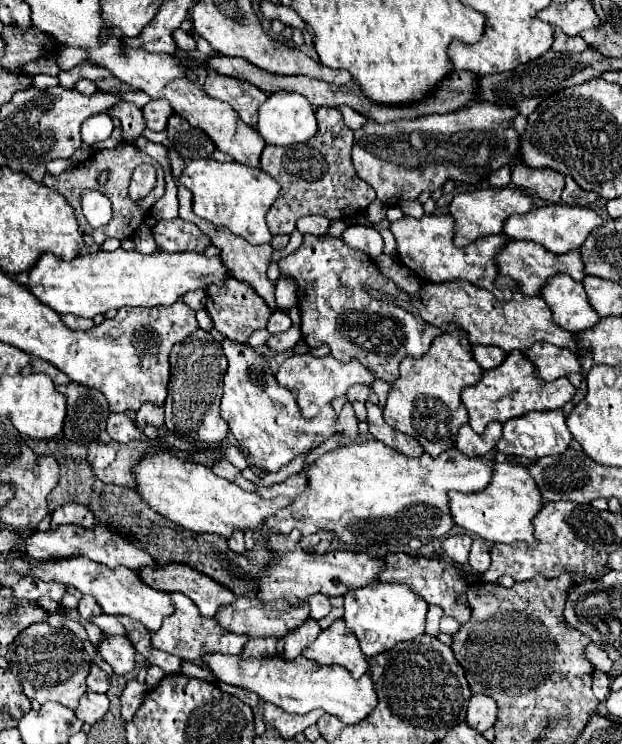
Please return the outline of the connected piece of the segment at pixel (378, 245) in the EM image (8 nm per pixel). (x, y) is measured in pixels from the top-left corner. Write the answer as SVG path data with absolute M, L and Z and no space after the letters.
M350 225L342 233L342 239L344 239L344 243L352 245L354 249L368 253L372 259L382 255L382 249L384 249L382 235L376 229L370 229L370 227L364 227L364 225L356 225L356 227Z

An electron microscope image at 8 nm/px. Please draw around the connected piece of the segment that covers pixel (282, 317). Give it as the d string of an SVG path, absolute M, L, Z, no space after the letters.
M274 311L272 317L270 317L270 321L268 321L268 327L266 327L266 329L268 329L270 333L282 333L282 331L288 331L290 325L292 325L292 321L290 321L288 313L284 313L284 311Z

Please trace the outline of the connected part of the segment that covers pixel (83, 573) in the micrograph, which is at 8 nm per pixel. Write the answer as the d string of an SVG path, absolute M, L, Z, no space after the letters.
M72 557L62 561L46 561L32 569L32 577L42 581L60 581L64 585L76 587L80 593L88 593L96 597L102 611L106 615L128 615L132 619L138 619L144 623L148 631L156 631L162 625L162 619L174 613L174 601L168 593L160 593L140 579L140 575L126 567L110 569L106 565L98 565L94 561L88 561L86 557Z

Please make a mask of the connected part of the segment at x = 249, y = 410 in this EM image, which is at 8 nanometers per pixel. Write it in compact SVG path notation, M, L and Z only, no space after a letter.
M226 339L222 347L228 357L228 371L224 377L220 413L252 467L278 471L294 457L310 453L326 439L336 435L336 413L332 405L324 407L324 419L306 419L296 403L296 395L276 383L266 359L258 355L256 349L232 343L230 339Z

